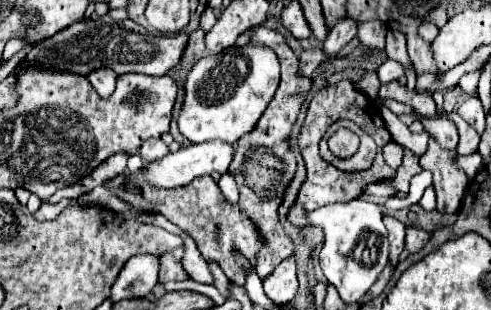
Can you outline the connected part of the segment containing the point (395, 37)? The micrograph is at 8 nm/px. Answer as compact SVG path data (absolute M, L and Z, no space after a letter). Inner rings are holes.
M389 30L385 41L385 52L387 53L387 57L401 63L406 68L406 86L408 89L414 90L417 75L407 52L405 35L398 31Z

